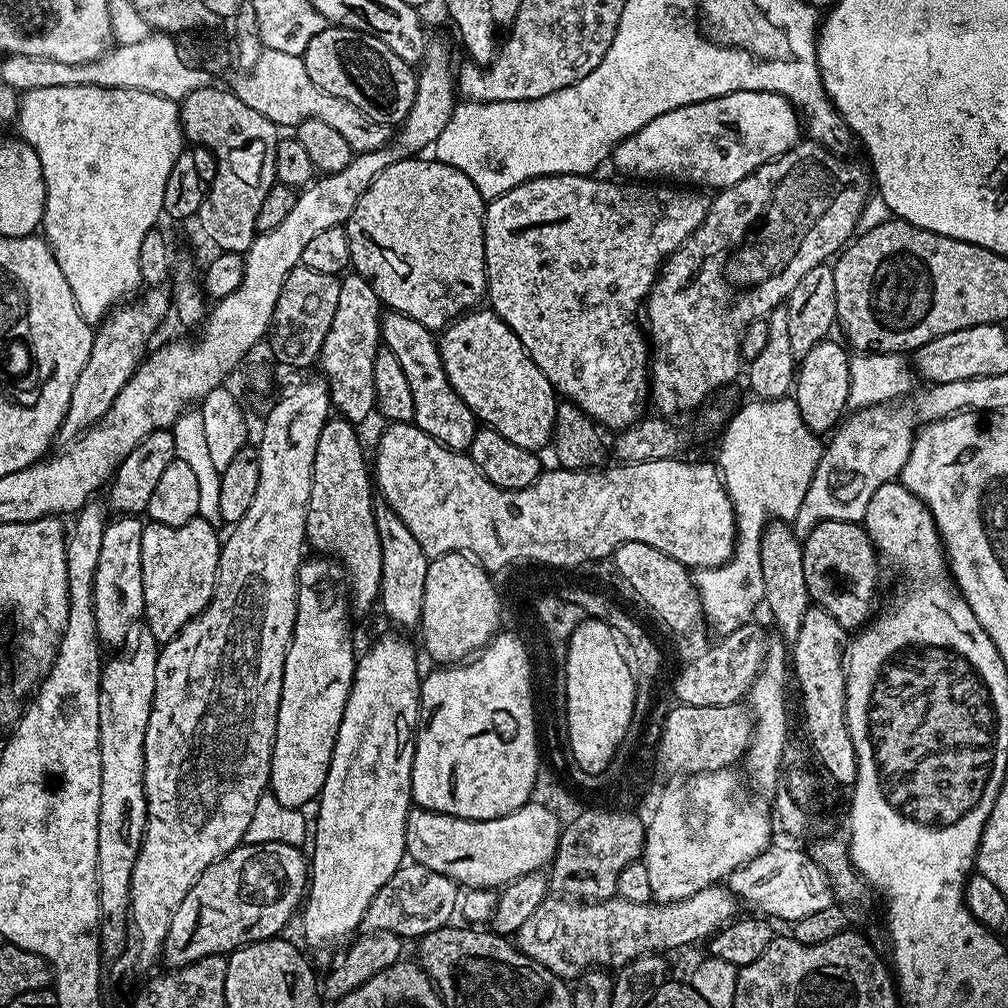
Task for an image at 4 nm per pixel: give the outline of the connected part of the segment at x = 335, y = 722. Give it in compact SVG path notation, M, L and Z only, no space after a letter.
M328 558L305 559L300 565L300 573L296 579L296 621L292 627L292 641L286 650L286 662L284 663L284 673L282 674L282 694L280 695L280 705L278 706L278 718L276 719L276 737L272 747L272 765L268 774L270 792L282 803L283 806L290 808L303 809L304 804L311 800L315 801L319 797L322 786L326 782L326 774L330 770L330 758L334 754L334 742L338 738L338 726L342 722L342 714L346 710L346 698L352 685L352 679L356 673L357 653L354 651L354 632L348 629L348 616L350 617L350 608L346 603L345 597L336 593L336 587L341 587L342 572L331 559Z

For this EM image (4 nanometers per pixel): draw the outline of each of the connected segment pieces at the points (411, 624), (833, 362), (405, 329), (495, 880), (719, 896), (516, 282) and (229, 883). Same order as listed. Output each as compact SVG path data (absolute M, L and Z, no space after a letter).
M383 502L375 505L378 542L382 544L382 582L379 607L400 628L415 629L422 618L422 594L426 590L426 570L429 556L418 546L418 538L406 530L402 518Z
M829 338L818 342L818 346L810 350L810 354L802 357L794 381L794 399L798 410L801 411L802 421L817 434L831 433L845 419L844 408L849 407L848 395L852 381L850 352L839 339L837 340Z
M388 310L380 318L380 338L383 347L390 349L394 358L398 358L402 371L406 373L406 382L410 382L416 427L430 434L430 438L434 438L452 452L467 453L470 442L474 442L478 421L470 406L466 406L466 402L458 398L446 378L437 337L430 329L414 322L409 316Z
M526 803L521 806L518 810L514 810L510 814L505 816L499 816L498 818L490 818L489 820L463 820L457 816L447 816L441 812L430 812L427 808L422 808L419 806L413 807L408 814L408 821L406 822L406 834L404 835L404 851L406 853L407 859L413 864L421 864L426 866L430 870L434 870L438 874L442 874L446 878L453 880L456 885L461 889L469 890L475 888L487 888L499 890L506 884L512 884L518 878L522 878L526 874L531 872L538 872L547 869L551 865L554 854L556 853L556 847L560 841L560 830L562 823L560 820L548 809L546 806Z
M724 886L707 888L686 900L679 900L677 904L635 904L619 898L595 902L549 898L538 906L538 910L534 910L534 914L530 914L530 918L526 918L526 922L522 922L522 926L514 933L514 943L531 960L546 966L546 970L550 970L561 980L572 982L589 969L619 970L640 956L663 953L663 948L684 948L695 940L707 941L733 919L732 907L735 904L738 904L737 897Z
M592 174L537 176L535 179L525 181L516 188L512 188L505 196L491 201L484 209L484 262L488 269L488 286L486 300L491 311L504 320L510 330L522 342L528 351L530 359L536 363L538 370L546 374L552 383L552 389L561 397L567 398L571 403L584 411L595 420L597 425L605 429L623 430L631 427L645 415L644 403L650 400L650 344L645 333L632 319L636 311L641 311L642 305L647 301L648 293L662 271L662 265L676 254L676 251L692 236L696 227L705 223L709 205L700 196L692 192L683 192L683 187L668 186L672 188L643 188L640 184L611 184L608 180L595 180Z
M262 842L261 844L246 844L243 843L239 848L234 849L233 852L226 853L221 860L215 862L208 867L208 869L200 875L198 882L194 882L194 886L190 886L190 890L186 894L186 898L182 898L182 902L178 906L178 910L174 910L174 916L170 918L170 928L164 939L164 947L162 949L162 960L168 963L169 969L175 970L177 968L185 968L187 964L198 962L207 956L224 956L231 954L236 949L243 946L243 944L253 944L254 942L262 942L263 940L271 940L279 937L280 932L288 924L288 919L292 915L297 915L298 909L301 907L302 901L306 896L306 889L310 879L310 864L306 859L305 853L299 847L294 845L283 844L282 842Z

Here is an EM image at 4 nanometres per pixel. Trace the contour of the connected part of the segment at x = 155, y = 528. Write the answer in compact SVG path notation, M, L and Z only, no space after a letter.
M194 519L186 526L149 523L142 534L143 623L147 632L163 646L175 638L212 601L220 561L221 537L210 522Z

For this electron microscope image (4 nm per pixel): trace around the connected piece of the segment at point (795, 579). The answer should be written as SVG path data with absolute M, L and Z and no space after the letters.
M772 522L763 531L760 542L762 579L765 582L763 603L776 623L781 637L794 638L802 628L802 618L810 607L806 590L806 574L802 566L804 550L793 525L788 522Z

